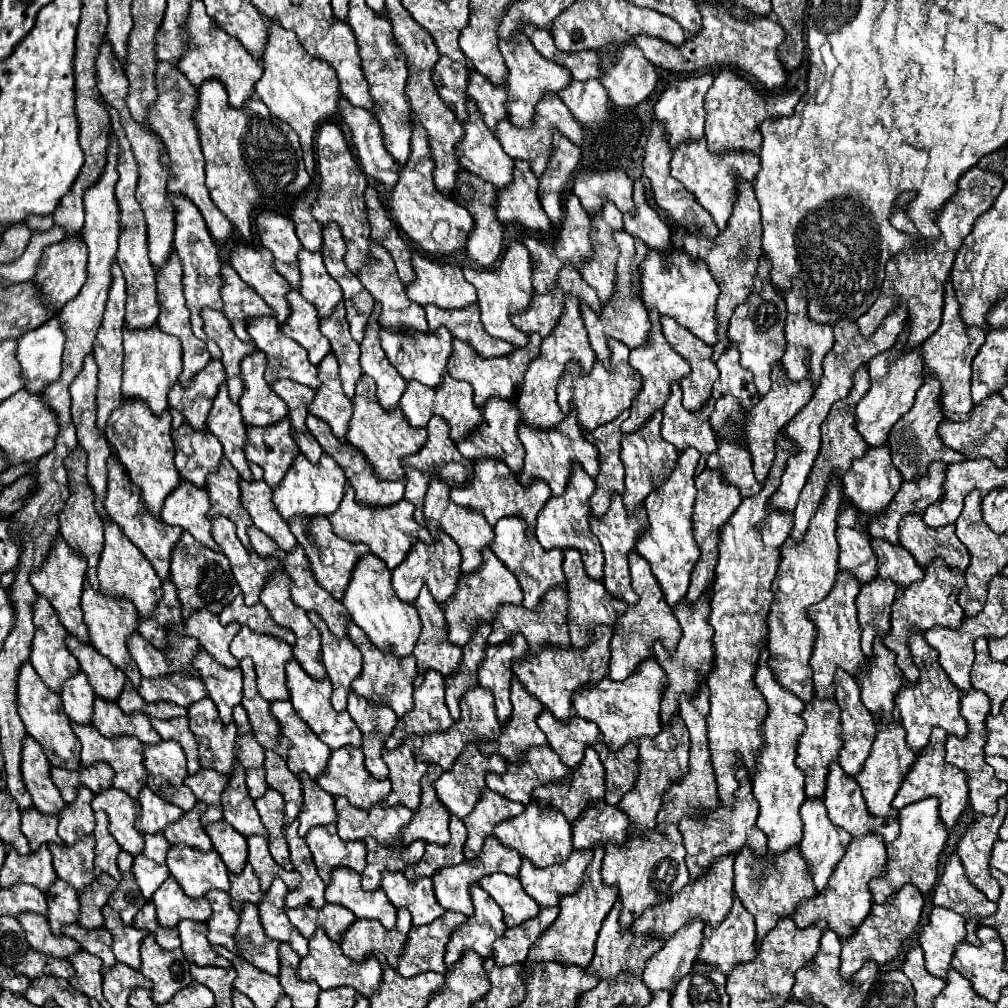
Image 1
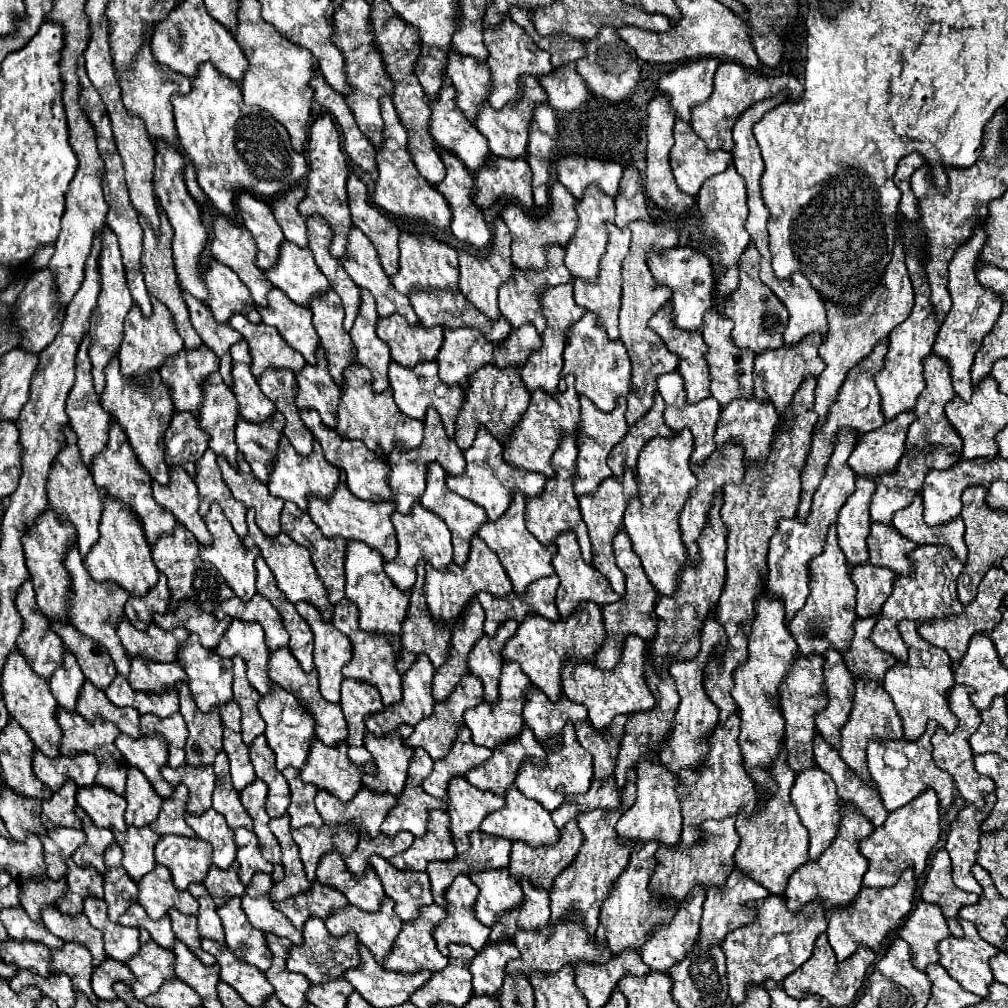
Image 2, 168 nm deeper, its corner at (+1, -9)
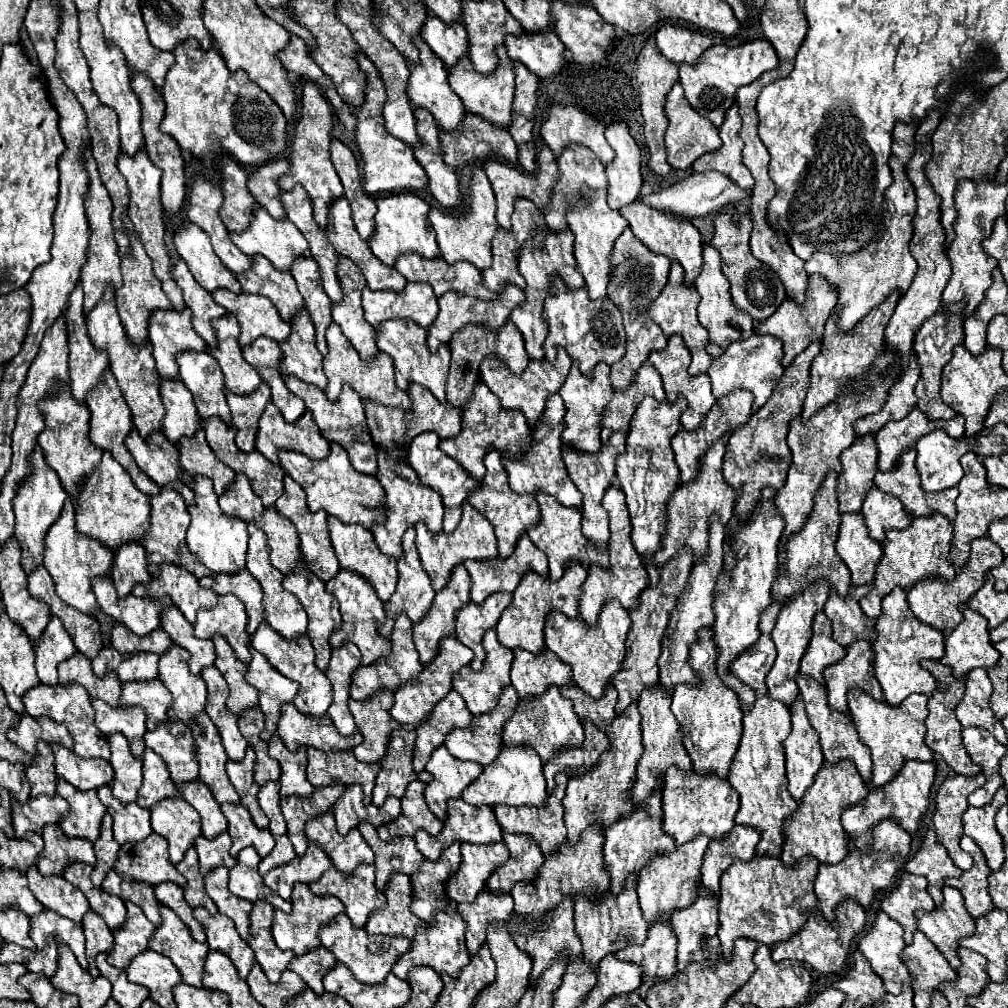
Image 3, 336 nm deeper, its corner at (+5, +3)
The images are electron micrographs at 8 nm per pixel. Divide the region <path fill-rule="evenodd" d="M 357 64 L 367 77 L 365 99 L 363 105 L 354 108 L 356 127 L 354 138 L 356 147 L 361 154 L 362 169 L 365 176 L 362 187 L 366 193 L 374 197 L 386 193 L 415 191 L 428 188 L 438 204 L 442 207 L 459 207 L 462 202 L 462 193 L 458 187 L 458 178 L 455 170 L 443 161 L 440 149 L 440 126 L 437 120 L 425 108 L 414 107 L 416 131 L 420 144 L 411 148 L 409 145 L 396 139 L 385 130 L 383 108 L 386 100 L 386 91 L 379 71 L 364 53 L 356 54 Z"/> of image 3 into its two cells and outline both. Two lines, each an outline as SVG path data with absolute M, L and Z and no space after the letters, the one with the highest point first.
M357 53L356 58L361 71L367 77L363 105L354 108L356 117L354 138L356 139L356 147L361 154L362 169L365 176L362 187L372 197L385 195L386 193L415 191L426 188L428 186L427 174L415 159L413 149L385 130L383 108L386 91L379 71L364 53Z
M414 107L416 131L420 144L413 146L414 157L425 170L428 191L442 207L459 207L462 193L458 187L455 170L443 161L440 149L440 126L437 120L425 108Z

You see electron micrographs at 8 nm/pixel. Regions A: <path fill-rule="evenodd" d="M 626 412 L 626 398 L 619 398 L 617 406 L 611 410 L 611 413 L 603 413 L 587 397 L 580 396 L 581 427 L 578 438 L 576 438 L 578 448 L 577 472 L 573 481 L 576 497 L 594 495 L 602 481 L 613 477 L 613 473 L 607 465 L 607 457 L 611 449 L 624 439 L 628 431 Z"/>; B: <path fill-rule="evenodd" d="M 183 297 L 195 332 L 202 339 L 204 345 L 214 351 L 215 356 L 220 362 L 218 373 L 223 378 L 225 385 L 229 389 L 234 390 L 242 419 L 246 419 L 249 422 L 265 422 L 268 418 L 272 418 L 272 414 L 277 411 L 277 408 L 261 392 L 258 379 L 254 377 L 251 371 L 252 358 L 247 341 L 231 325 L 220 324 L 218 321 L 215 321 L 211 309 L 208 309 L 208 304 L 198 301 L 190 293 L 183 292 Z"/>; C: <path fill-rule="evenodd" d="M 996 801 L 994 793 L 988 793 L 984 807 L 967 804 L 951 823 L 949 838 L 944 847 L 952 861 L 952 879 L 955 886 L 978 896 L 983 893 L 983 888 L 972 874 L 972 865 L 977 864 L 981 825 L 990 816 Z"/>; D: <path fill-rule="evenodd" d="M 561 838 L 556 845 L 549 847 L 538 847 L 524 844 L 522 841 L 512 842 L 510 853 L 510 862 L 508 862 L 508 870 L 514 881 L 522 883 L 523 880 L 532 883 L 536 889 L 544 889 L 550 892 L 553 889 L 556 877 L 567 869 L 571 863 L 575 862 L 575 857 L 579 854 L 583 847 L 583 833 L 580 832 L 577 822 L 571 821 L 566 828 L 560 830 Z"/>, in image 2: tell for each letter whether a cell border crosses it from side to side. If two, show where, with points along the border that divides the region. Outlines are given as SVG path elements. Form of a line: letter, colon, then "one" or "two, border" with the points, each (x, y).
A: one
B: two, border (243, 340), (235, 343), (229, 349), (234, 389)
C: one
D: one

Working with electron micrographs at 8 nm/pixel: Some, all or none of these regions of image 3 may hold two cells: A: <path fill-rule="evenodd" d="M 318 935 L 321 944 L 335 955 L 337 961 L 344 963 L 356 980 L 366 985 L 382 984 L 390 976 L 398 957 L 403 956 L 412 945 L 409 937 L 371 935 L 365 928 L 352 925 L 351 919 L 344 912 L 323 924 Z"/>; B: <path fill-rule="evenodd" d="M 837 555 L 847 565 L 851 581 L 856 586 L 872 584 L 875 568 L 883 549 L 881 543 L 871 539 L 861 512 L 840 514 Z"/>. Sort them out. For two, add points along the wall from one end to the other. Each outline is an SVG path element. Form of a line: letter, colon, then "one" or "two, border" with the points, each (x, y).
A: one
B: one

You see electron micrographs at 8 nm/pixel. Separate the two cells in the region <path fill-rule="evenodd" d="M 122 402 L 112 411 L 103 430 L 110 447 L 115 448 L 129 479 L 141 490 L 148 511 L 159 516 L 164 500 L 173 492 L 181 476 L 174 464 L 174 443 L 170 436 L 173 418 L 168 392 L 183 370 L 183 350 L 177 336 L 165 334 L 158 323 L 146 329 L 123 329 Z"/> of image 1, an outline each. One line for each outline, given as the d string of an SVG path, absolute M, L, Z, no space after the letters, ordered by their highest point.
M158 323L146 329L123 329L123 374L121 392L124 400L138 398L148 404L154 414L169 409L168 392L183 370L183 350L177 336L165 334Z
M138 398L124 400L119 408L112 411L103 430L110 447L115 448L115 455L119 459L129 479L141 490L148 511L153 516L159 516L164 500L173 492L181 476L174 464L174 443L170 436L173 427L173 418L170 409L162 414L154 414L148 404Z

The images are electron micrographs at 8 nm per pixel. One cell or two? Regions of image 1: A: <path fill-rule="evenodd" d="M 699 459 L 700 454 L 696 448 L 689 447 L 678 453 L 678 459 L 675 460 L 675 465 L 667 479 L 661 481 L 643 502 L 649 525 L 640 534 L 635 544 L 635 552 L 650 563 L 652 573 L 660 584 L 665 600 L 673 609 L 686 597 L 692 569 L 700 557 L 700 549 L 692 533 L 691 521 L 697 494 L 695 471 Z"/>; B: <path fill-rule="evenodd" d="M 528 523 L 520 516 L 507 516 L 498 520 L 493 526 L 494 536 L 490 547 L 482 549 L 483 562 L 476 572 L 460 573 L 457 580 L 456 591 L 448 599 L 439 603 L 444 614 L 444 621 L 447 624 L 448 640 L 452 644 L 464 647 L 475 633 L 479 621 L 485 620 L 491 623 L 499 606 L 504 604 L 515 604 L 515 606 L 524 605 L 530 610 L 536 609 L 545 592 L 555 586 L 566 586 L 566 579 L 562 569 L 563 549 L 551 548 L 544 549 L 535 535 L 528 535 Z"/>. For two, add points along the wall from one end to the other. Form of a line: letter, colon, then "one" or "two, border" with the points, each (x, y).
A: one
B: two, border (490, 547), (491, 551), (519, 583), (519, 588), (522, 592), (522, 604)

